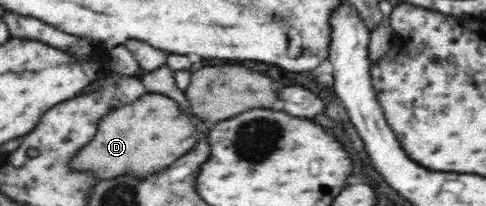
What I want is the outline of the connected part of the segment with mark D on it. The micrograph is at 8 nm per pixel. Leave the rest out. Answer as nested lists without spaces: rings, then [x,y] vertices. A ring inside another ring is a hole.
[[[147,92],[123,105],[100,119],[94,139],[68,163],[72,169],[92,173],[98,179],[112,179],[118,175],[148,177],[160,169],[166,169],[170,163],[190,151],[200,135],[206,135],[198,133],[194,121],[178,109],[175,101],[163,94]]]

